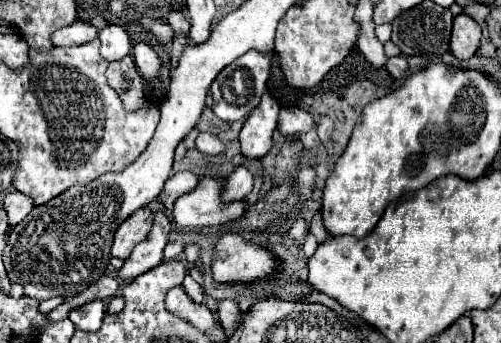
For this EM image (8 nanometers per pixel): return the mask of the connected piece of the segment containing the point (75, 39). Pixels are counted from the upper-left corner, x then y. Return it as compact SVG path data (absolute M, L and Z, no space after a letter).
M75 21L53 33L53 43L57 47L77 47L81 43L91 43L97 37L97 29L91 23Z

